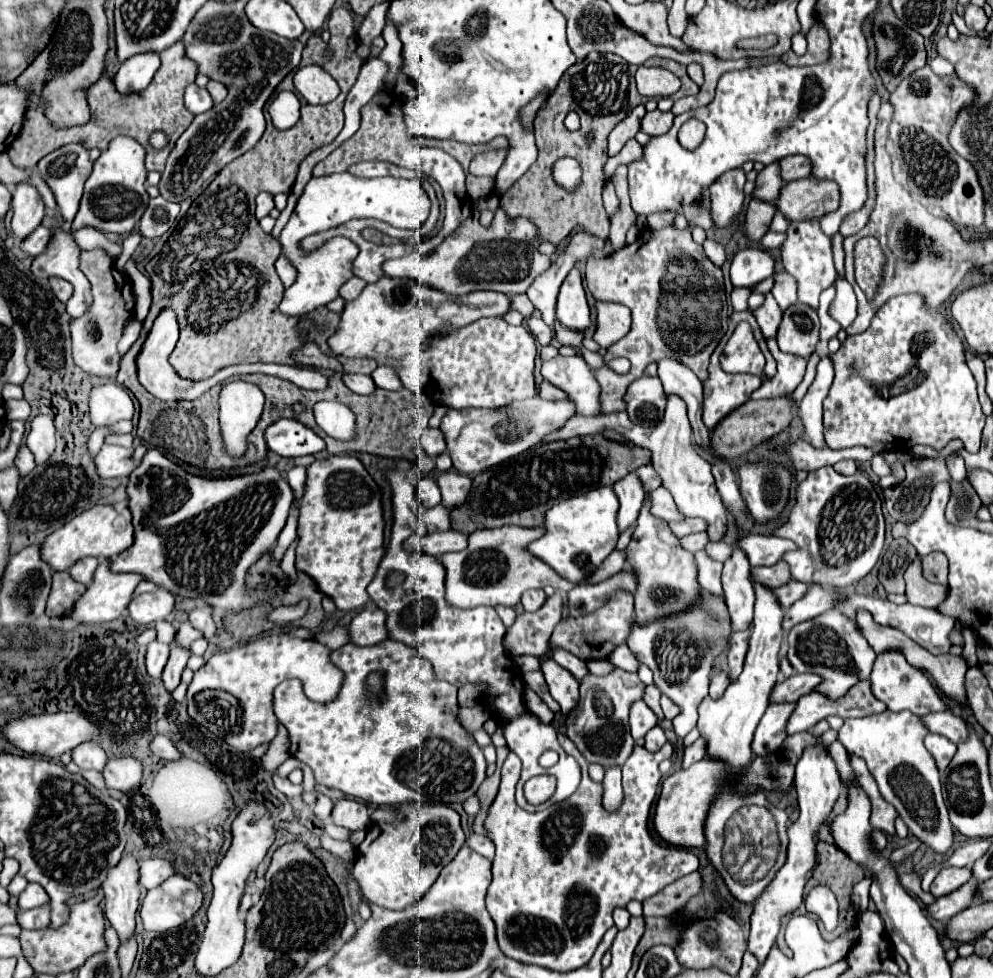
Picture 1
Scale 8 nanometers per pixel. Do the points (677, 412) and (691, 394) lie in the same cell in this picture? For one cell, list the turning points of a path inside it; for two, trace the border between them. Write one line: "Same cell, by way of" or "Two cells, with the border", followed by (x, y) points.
Two cells, with the border (666, 394), (675, 394), (683, 399), (688, 409), (688, 418), (692, 427), (691, 438), (693, 445), (700, 449)

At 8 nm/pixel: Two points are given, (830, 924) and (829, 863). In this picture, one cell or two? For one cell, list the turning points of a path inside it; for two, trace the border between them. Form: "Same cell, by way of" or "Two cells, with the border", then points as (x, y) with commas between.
Two cells, with the border (808, 889), (816, 886), (827, 886), (829, 889), (831, 889), (831, 891), (833, 891), (835, 897), (837, 897), (837, 903), (839, 903), (839, 923)

